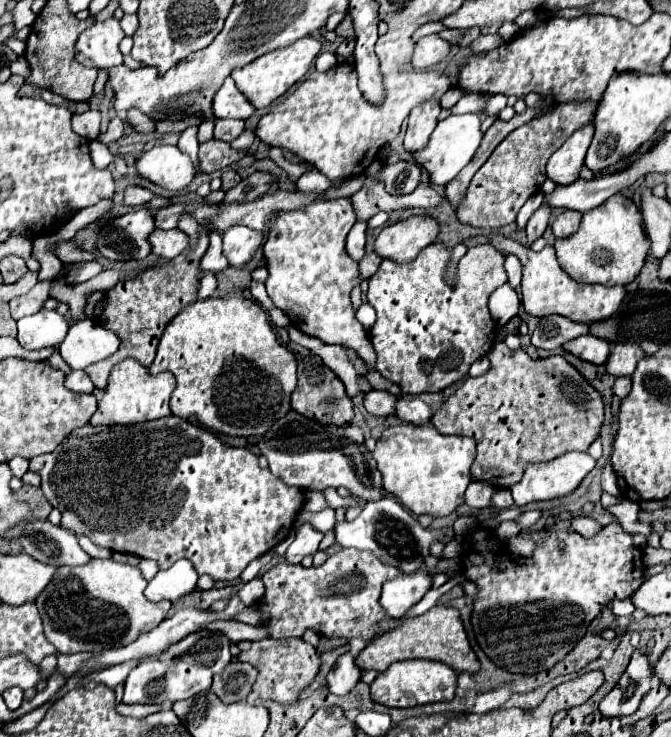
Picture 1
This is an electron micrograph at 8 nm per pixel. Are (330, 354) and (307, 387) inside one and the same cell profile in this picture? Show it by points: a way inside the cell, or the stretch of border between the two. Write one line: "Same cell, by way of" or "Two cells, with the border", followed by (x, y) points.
Two cells, with the border (310, 353), (320, 357), (340, 378), (340, 381), (345, 385), (346, 393), (351, 398)

